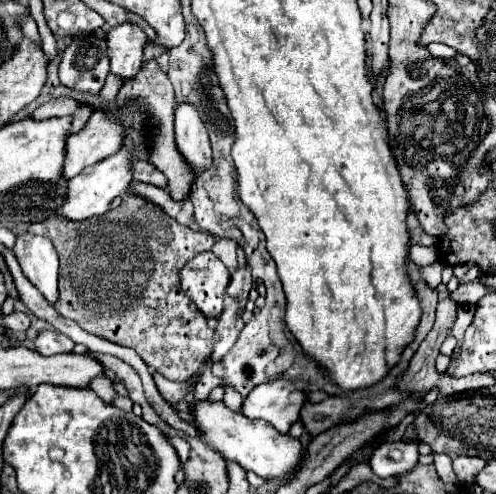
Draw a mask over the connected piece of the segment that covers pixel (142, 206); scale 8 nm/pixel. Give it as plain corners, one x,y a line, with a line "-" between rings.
130,192
124,194
118,208
108,210
94,220
74,224
74,220
58,220
58,216
52,216
44,222
30,224
28,232
50,238
58,250
60,300
56,302
56,310
62,316
72,318
90,334
134,348
152,370
174,382
188,380
210,358
214,348
214,330
206,324
206,316
200,316
194,302
182,292
178,272
196,254
212,250
214,236
180,226
174,218
166,216
162,208
154,208
154,204
142,200
142,196
130,196

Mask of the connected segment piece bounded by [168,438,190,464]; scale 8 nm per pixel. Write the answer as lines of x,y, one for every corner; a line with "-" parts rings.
168,438
168,440
170,440
170,444
176,448
176,452
178,452
178,456
180,456
180,462
184,464
184,462
188,460
188,454
190,454
188,442
186,442
184,438

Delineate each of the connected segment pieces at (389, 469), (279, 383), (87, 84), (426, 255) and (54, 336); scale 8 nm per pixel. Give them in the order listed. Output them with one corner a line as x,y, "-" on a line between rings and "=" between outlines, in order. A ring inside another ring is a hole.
408,442
382,444
372,454
370,466
381,478
397,477
416,468
418,458
420,454
416,444
408,444
=
276,378
256,386
242,404
242,414
248,418
262,418
270,422
278,432
288,432
288,428
298,420
302,404
308,400
304,390
298,390
292,380
=
106,30
92,32
90,36
74,38
62,56
58,74
60,82
82,90
100,92
110,72
110,58
106,58
=
414,244
410,248
410,260
418,266
430,266
438,260
438,252
436,252
436,248
426,248
426,246
=
46,330
46,332
38,334
34,344
36,344
36,350
42,356
62,354
62,352
70,352
74,348
74,342
68,336
62,336
60,332
56,332
56,330

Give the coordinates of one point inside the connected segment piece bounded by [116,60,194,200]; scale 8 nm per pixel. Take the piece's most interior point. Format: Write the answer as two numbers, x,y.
151,87

